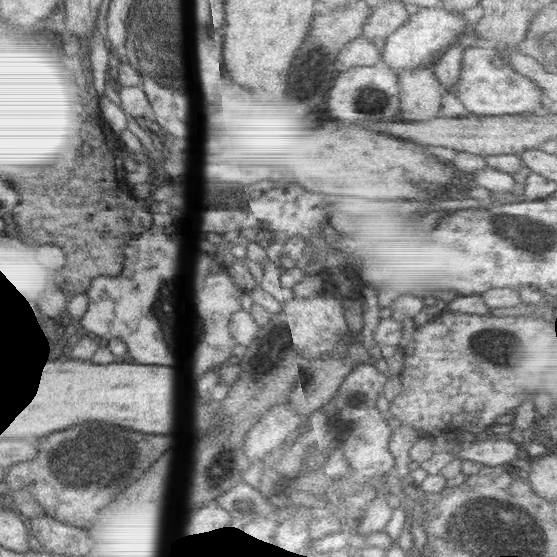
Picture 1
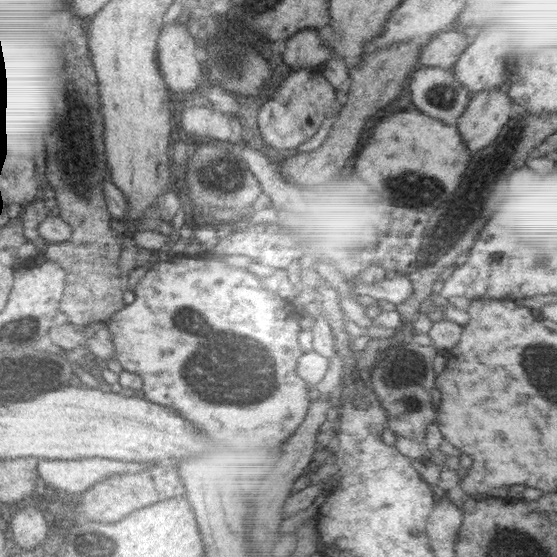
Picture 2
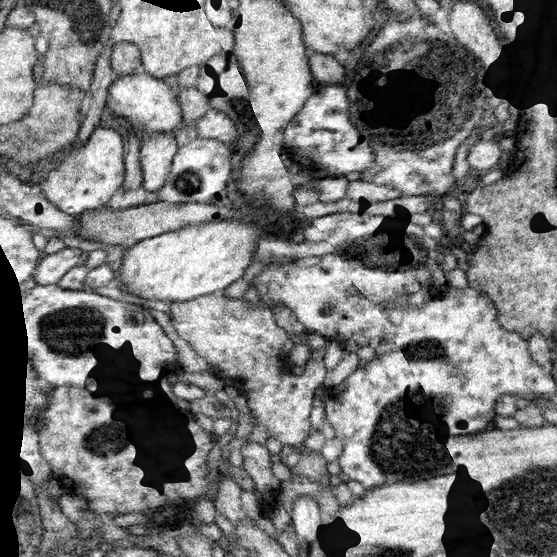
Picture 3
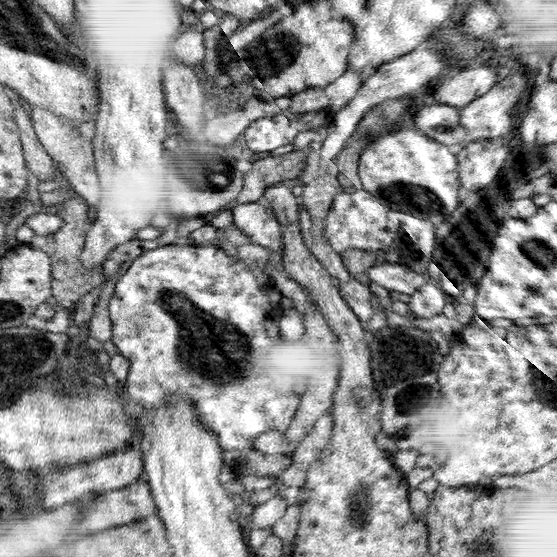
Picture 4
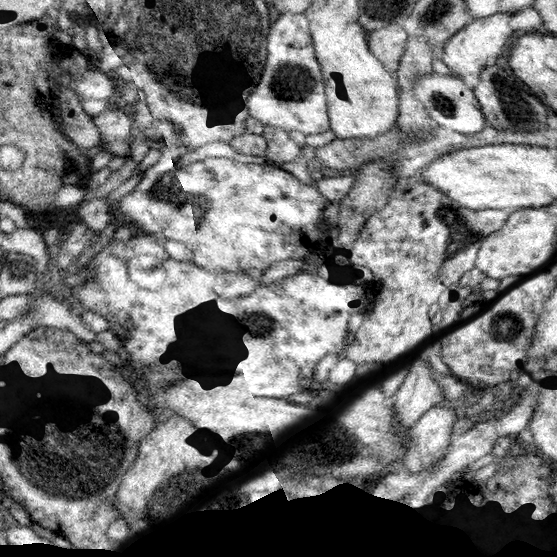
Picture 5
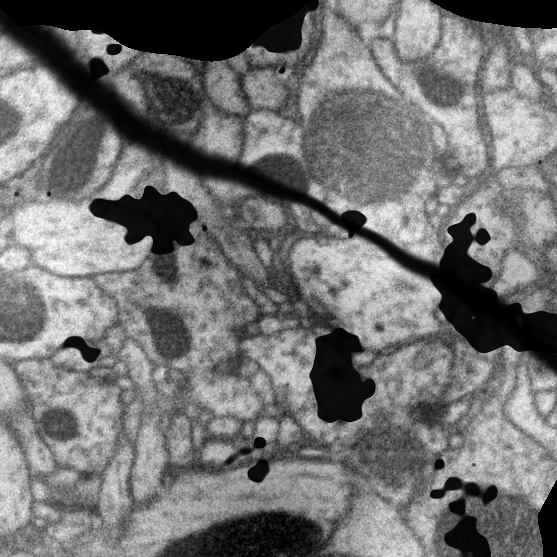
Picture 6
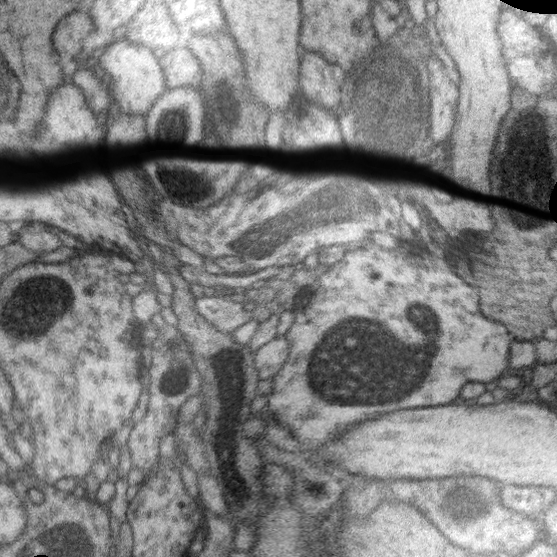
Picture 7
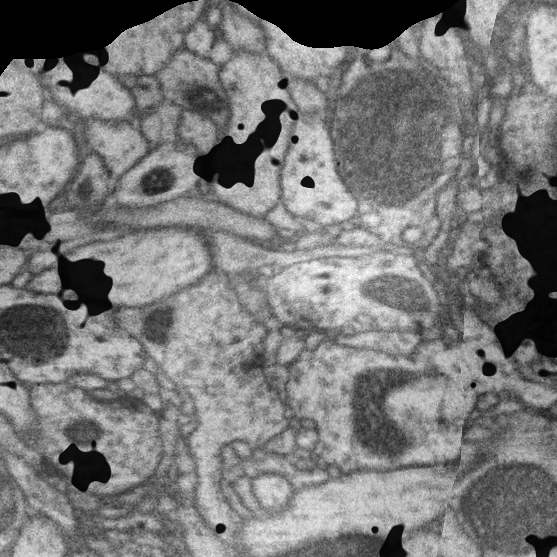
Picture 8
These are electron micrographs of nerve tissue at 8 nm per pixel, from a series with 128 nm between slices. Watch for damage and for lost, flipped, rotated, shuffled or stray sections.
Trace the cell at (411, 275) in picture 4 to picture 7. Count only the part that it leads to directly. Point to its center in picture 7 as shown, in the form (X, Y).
(199, 276)

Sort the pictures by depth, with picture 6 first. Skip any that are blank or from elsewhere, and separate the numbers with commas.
6, 5, 8, 3, 1, 7, 2, 4

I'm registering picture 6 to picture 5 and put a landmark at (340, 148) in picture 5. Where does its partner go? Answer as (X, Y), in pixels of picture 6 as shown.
(253, 199)

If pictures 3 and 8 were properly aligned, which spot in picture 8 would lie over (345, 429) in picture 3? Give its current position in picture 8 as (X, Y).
(317, 412)

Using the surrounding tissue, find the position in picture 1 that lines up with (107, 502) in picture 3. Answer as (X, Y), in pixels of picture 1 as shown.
(502, 401)

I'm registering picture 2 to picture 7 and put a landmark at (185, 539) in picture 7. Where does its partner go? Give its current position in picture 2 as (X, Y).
(345, 526)

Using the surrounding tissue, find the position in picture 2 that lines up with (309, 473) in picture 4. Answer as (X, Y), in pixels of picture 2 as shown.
(329, 471)

